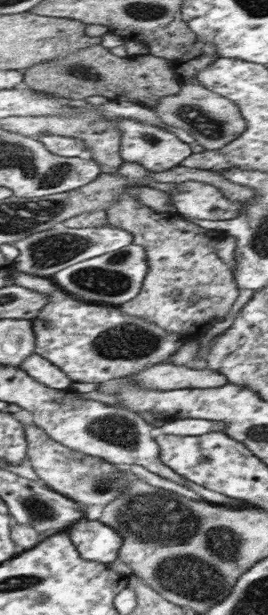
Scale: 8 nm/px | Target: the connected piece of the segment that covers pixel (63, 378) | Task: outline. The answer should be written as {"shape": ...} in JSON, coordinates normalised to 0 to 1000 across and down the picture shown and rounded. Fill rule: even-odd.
{"shape":[[[146,574],[123,576],[90,593],[90,602],[183,631],[246,634],[272,628],[276,618],[257,608]]]}

